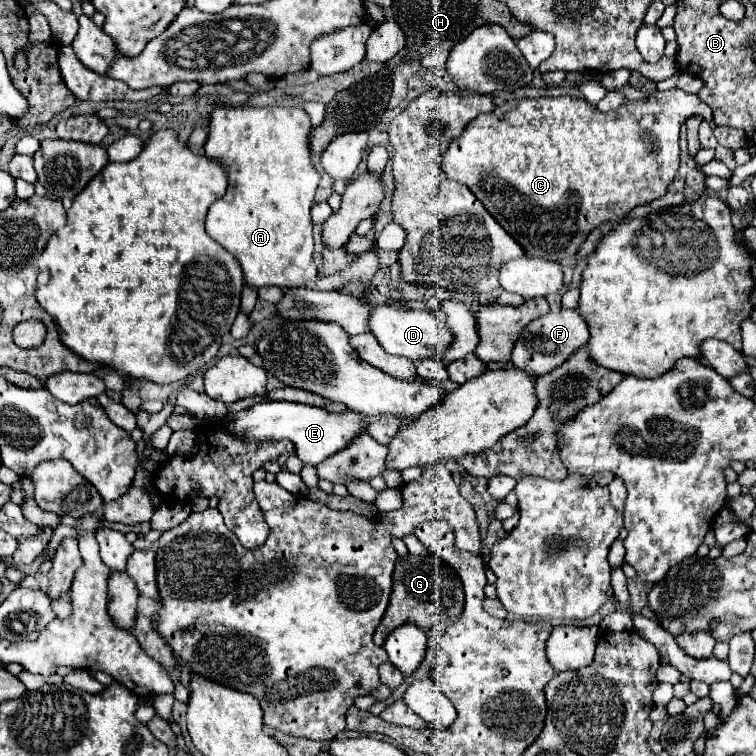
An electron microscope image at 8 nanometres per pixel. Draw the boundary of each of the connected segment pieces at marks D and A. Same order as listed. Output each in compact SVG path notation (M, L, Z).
M376 304L370 306L368 328L388 354L406 356L410 360L422 360L422 356L434 356L434 352L442 354L448 342L452 342L452 334L446 324L440 322L430 310L402 310L388 304Z
M218 106L210 116L204 156L208 156L208 160L224 164L228 172L228 190L220 200L216 200L208 208L206 232L240 262L246 282L254 288L262 286L280 286L282 290L298 288L306 286L318 274L314 264L310 206L314 200L316 186L320 182L320 172L312 164L310 132L312 124L302 108Z

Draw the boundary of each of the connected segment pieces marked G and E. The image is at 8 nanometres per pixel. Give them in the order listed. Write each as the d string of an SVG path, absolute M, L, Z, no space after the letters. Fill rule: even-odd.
M428 552L426 556L414 556L406 554L404 558L398 556L396 568L394 568L394 586L392 596L388 602L388 608L374 632L374 642L378 646L384 644L384 636L392 632L392 628L398 628L404 620L414 620L424 628L426 634L430 634L432 626L448 616L450 606L464 606L464 590L460 576L434 552Z
M266 400L262 404L256 404L248 410L234 414L234 418L226 416L222 420L222 424L230 432L236 432L236 436L240 436L240 438L244 438L244 436L254 438L254 440L288 438L296 446L296 456L304 464L310 464L310 466L318 466L326 458L344 450L366 430L362 414L356 414L356 412L334 414L334 412L326 412L324 408L318 408L318 406L300 404L300 402L284 402L284 400Z

